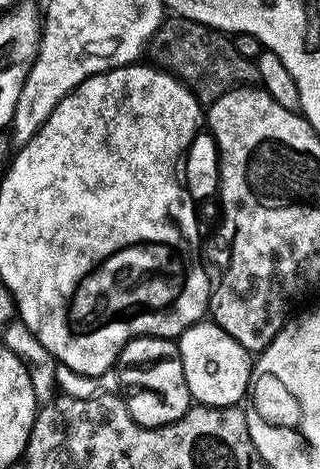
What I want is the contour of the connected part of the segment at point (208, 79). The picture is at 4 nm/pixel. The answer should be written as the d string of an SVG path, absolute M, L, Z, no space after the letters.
M181 16L167 17L150 37L148 58L157 69L173 74L178 81L183 82L203 104L215 102L229 90L243 84L258 82L257 65L236 52L231 35Z

